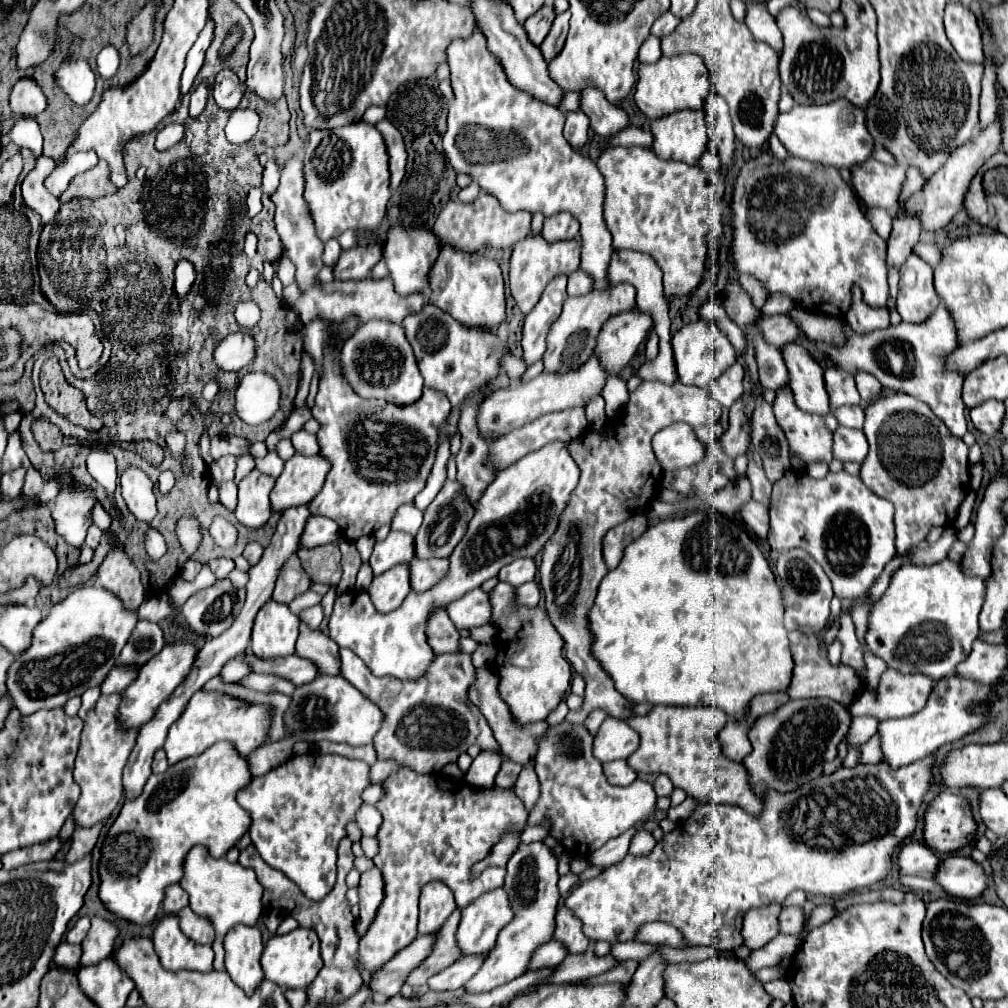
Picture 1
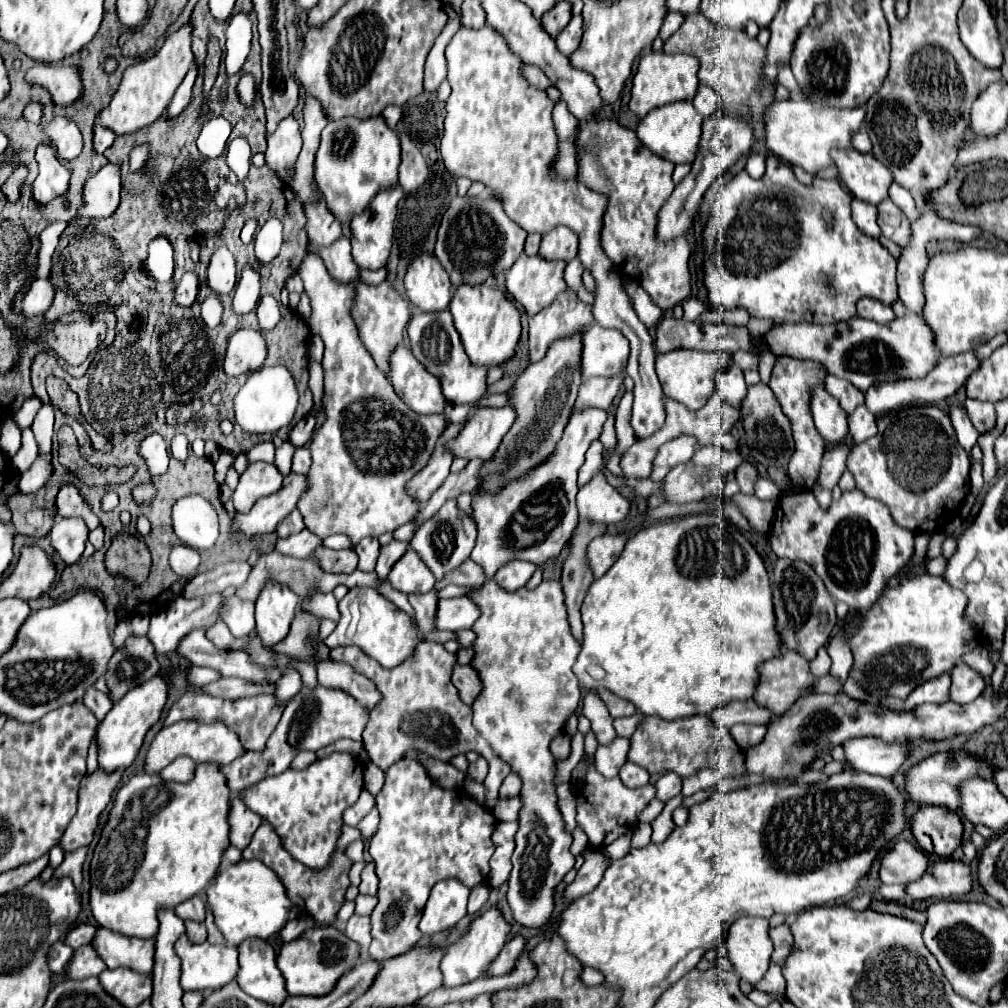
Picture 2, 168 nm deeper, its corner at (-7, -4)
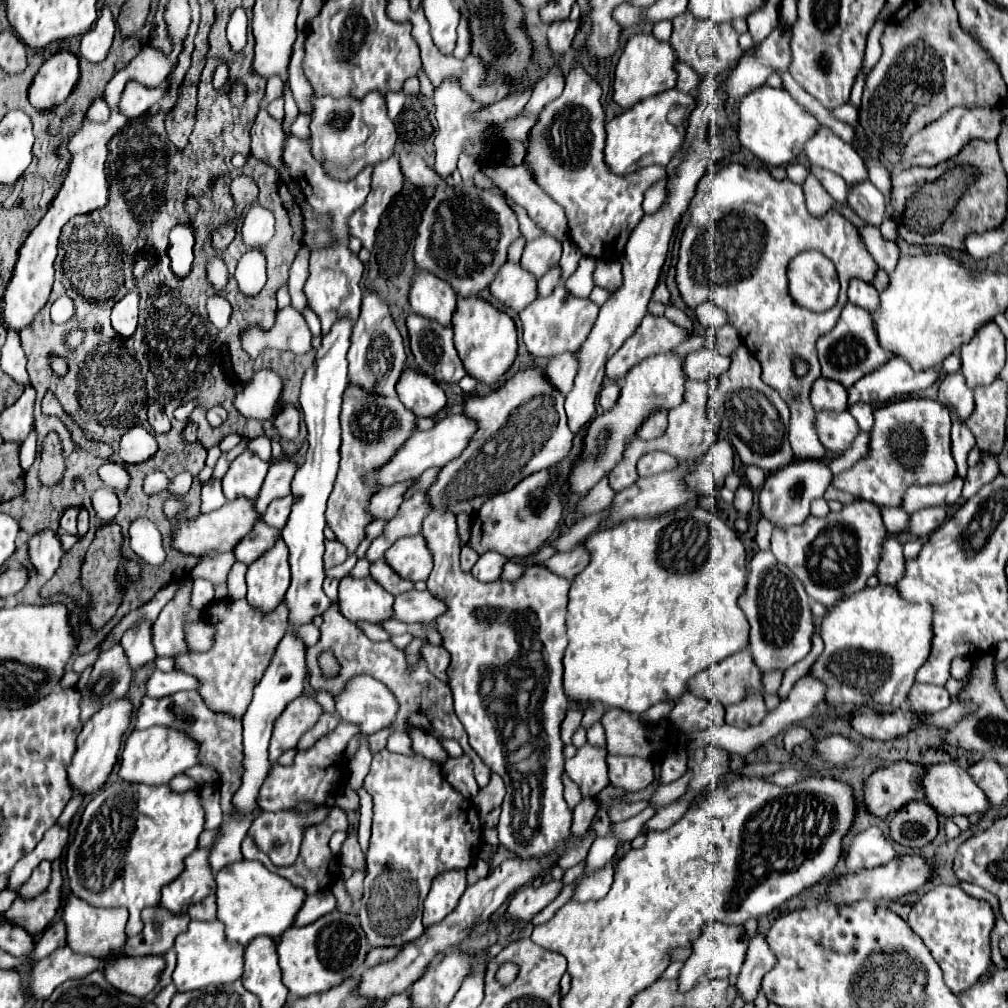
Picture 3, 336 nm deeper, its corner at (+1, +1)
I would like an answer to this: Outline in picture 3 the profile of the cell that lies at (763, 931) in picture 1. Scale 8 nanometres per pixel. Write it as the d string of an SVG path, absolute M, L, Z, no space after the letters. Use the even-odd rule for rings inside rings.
M719 921L709 923L707 929L703 931L703 935L699 935L691 945L693 955L685 961L685 965L679 973L679 989L689 991L691 987L695 987L695 983L699 981L701 975L715 971L719 967L741 967L745 953L747 953L747 943L749 943L749 935L743 925L725 925Z

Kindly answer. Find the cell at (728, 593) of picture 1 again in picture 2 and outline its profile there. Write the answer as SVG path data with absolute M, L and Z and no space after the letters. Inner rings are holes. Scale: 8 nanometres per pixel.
M691 514L673 522L661 522L639 530L625 542L625 548L617 562L607 570L605 576L597 578L581 606L583 618L583 646L573 664L573 674L577 676L581 688L597 690L607 688L615 696L625 698L635 704L635 708L645 716L659 716L665 720L677 720L695 714L711 714L717 706L729 704L731 700L749 700L757 686L757 666L779 654L779 640L775 636L775 614L771 604L771 584L765 564L749 540L733 526L727 518L717 514Z

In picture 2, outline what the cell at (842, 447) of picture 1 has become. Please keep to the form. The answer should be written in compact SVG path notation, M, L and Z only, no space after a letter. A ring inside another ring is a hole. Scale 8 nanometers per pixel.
M839 444L839 448L827 450L823 454L815 484L819 484L825 490L833 490L833 486L839 482L841 474L845 472L845 460L847 460L849 450L851 450L851 446L847 446L847 444Z

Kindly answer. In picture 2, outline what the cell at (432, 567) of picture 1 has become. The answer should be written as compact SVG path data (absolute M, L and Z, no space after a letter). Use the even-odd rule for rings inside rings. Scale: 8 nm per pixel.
M465 560L455 572L449 572L443 582L435 584L435 590L447 586L447 584L457 584L457 586L481 586L487 580L487 576L483 574L483 568L479 564L475 564L473 560Z

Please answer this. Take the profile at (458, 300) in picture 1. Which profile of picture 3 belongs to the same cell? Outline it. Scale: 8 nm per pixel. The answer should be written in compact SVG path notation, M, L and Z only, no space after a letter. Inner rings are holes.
M481 297L459 299L459 307L455 307L453 333L455 333L455 349L467 373L481 383L487 385L497 383L517 357L517 329L513 319L505 311L493 307L489 301Z

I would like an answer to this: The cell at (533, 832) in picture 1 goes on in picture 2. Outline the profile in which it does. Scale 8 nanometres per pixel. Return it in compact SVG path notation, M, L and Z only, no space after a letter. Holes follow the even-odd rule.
M559 784L557 786L557 798L559 798L559 810L563 814L563 820L565 820L565 828L567 832L573 832L573 828L577 826L575 822L575 792L571 790L569 784Z

